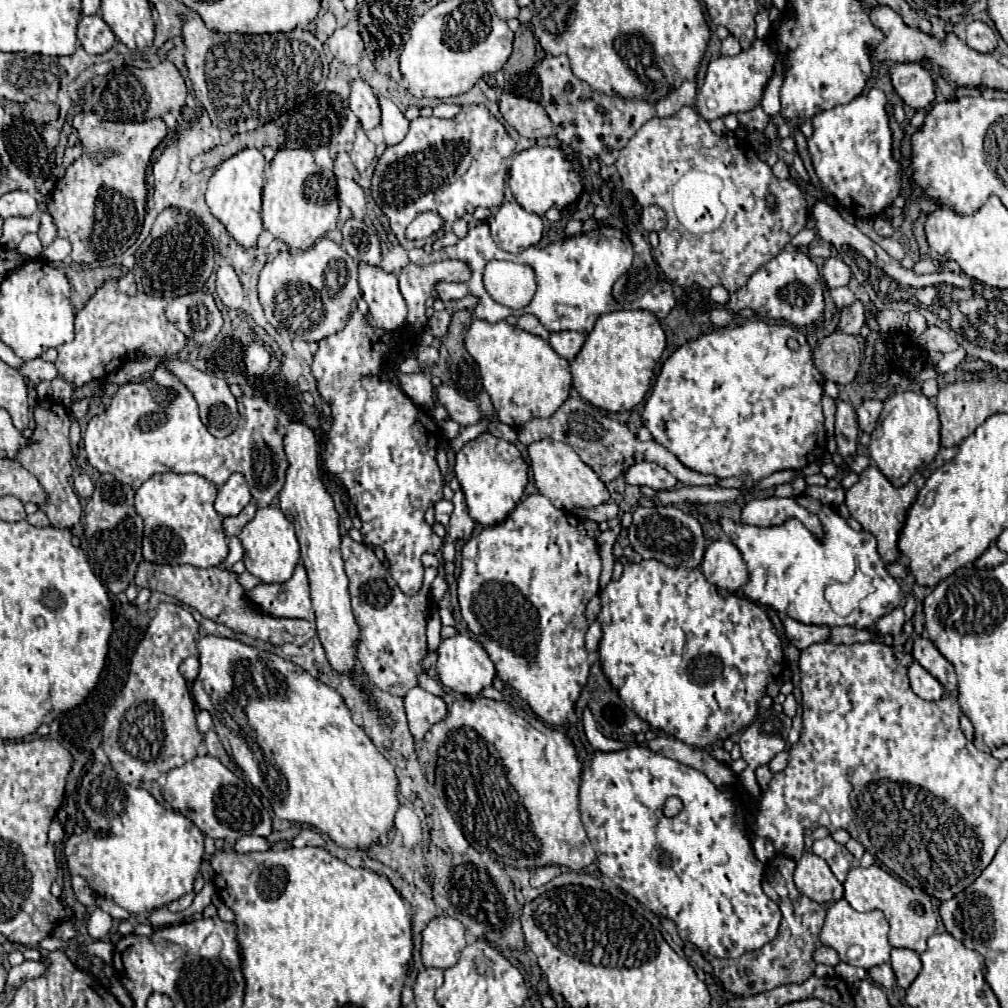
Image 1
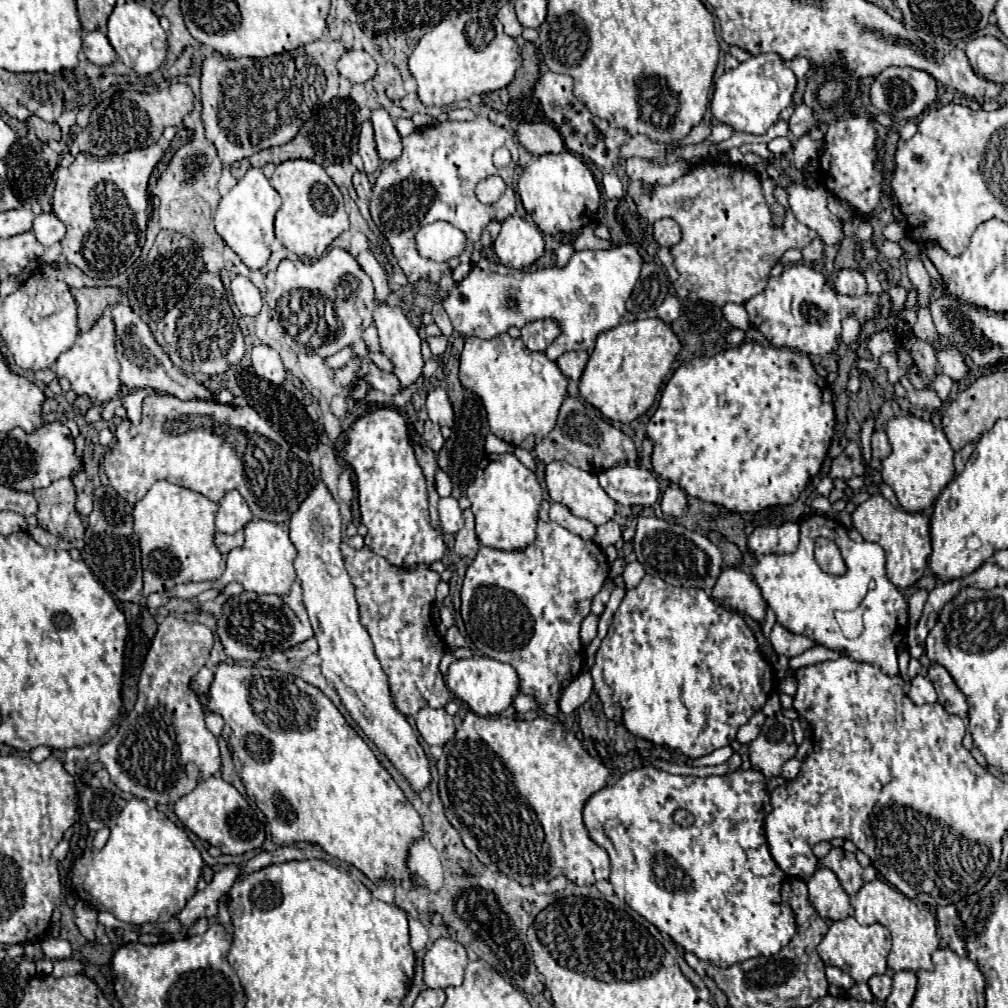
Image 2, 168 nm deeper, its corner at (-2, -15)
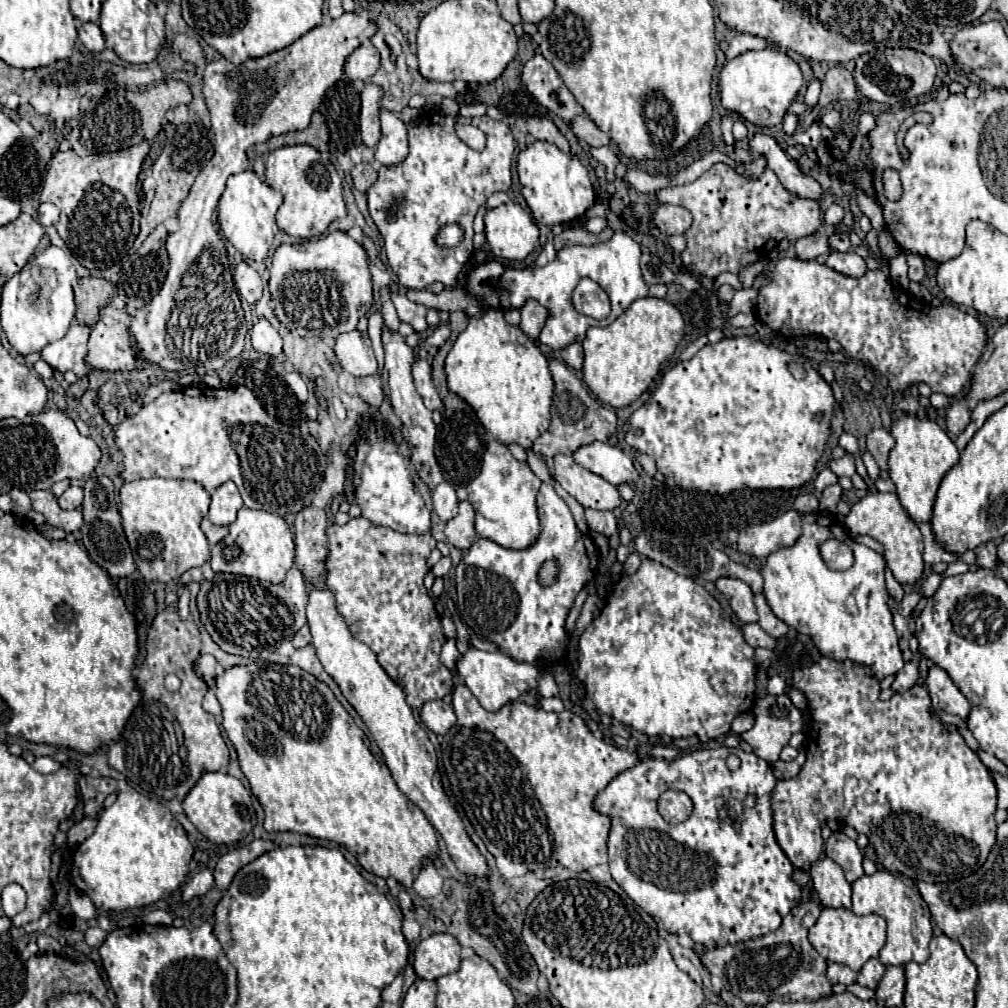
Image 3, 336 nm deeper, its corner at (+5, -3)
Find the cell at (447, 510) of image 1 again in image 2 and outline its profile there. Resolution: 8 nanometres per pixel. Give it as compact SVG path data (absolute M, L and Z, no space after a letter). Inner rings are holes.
M450 496L450 498L440 498L440 504L438 504L438 514L440 514L442 532L456 534L456 532L464 526L464 520L462 520L462 510L460 510L460 506L458 506L458 500L454 500L452 496Z

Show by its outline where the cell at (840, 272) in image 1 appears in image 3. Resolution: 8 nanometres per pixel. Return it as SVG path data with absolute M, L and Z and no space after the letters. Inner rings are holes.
M853 250L849 252L831 252L829 258L827 258L827 266L841 272L841 274L847 274L847 276L853 276L853 278L859 278L865 274L865 260L855 254Z

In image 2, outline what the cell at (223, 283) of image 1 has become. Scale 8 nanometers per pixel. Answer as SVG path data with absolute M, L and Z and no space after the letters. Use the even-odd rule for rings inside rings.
M236 276L230 282L230 294L234 300L234 306L242 316L256 316L262 306L262 296L258 288L244 276Z

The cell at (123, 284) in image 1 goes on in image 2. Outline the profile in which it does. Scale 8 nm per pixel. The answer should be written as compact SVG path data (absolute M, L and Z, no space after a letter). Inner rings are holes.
M128 304L112 306L110 314L116 324L116 350L118 350L118 362L122 366L120 380L126 388L152 388L152 390L160 390L170 396L176 396L178 400L212 400L214 398L214 394L204 384L200 384L194 376L182 372L180 368L172 364L168 354L158 346L148 324L140 316L136 316Z

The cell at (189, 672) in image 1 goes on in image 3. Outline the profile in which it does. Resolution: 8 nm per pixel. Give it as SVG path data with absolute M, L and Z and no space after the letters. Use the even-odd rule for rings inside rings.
M201 654L195 662L195 672L211 686L213 680L215 680L215 666L217 666L217 660L211 656L211 654Z

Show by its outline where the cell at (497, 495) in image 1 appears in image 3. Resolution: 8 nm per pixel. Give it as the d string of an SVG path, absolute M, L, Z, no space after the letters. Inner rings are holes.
M489 442L483 466L479 476L467 486L469 502L475 508L475 530L479 538L487 538L497 542L503 548L523 550L529 548L539 532L539 516L537 516L537 492L541 480L531 472L525 462L513 458L509 448L501 442Z

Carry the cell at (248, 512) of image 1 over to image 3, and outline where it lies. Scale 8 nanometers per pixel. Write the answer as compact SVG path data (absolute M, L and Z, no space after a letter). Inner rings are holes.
M203 518L203 520L201 520L201 530L203 530L203 534L207 536L209 546L215 546L217 542L221 542L221 540L227 536L227 532L229 532L225 526L215 526L215 524L211 524L209 518Z

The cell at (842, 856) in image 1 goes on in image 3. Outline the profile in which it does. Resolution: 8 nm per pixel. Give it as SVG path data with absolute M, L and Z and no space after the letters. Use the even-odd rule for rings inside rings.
M841 830L833 832L831 838L827 840L827 844L825 844L825 854L843 868L845 878L847 878L849 882L855 882L857 878L863 876L863 866L861 866L863 854L861 854L861 850L857 848L855 840L847 838Z

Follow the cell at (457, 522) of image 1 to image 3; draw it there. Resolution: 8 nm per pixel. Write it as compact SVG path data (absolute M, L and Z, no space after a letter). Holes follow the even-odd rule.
M459 502L459 514L445 526L445 536L449 544L453 544L459 550L467 550L477 540L473 522L475 522L473 506L469 502Z

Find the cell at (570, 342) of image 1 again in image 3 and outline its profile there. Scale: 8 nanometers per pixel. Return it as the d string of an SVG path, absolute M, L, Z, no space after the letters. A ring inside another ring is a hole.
M577 342L569 344L567 348L561 350L561 360L573 370L581 370L583 368L583 346Z

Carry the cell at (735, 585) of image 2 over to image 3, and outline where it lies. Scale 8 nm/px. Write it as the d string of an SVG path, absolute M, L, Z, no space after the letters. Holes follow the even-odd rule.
M719 578L715 584L741 622L757 622L753 592L745 582L735 578Z

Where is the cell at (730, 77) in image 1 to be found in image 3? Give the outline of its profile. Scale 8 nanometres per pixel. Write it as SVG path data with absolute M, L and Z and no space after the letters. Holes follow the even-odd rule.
M763 48L749 50L729 62L725 62L719 74L721 102L727 110L741 114L745 120L757 126L781 126L791 102L803 86L803 74L799 64L783 50Z

